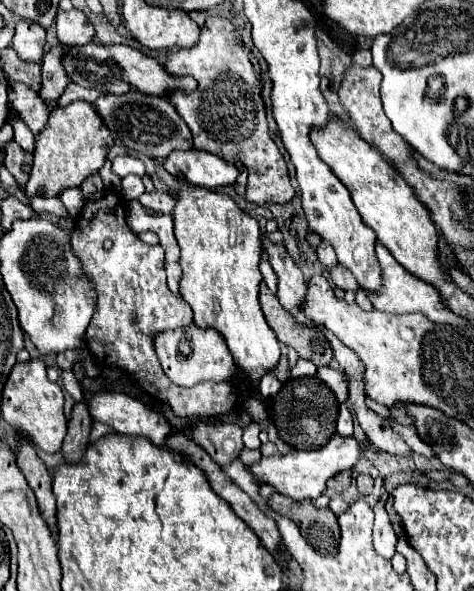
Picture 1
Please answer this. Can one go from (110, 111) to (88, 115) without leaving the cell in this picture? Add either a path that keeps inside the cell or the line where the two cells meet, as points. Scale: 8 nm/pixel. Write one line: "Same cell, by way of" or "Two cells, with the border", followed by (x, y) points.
Two cells, with the border (93, 103), (97, 111), (99, 111), (99, 115), (103, 118), (104, 124), (112, 131), (112, 136), (117, 143)

